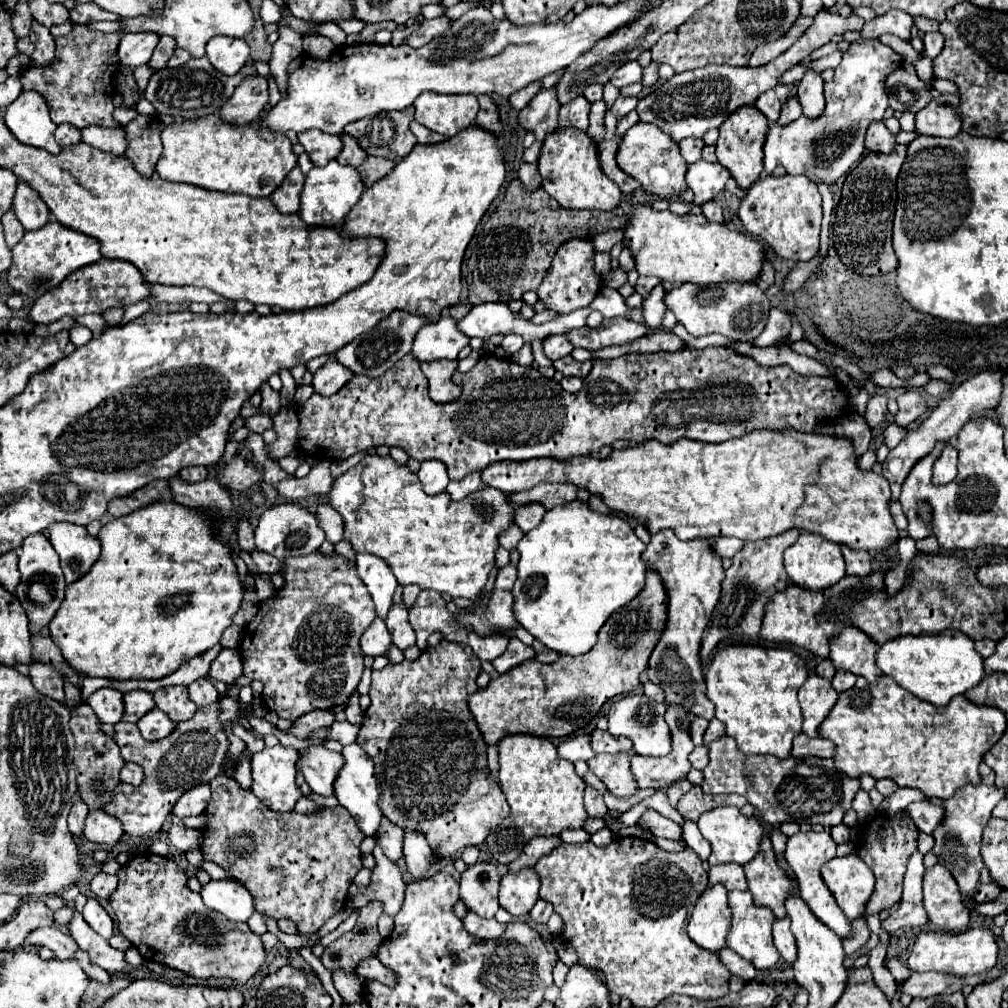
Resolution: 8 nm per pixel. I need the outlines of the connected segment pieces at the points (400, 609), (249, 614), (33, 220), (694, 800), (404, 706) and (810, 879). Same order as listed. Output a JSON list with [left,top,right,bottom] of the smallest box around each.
[[385,604,415,650],[233,588,260,626],[13,182,49,230],[677,786,747,822],[357,642,509,858],[785,830,851,940]]

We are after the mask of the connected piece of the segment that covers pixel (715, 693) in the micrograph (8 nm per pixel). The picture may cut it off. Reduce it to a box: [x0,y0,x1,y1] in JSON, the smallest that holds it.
[705,644,805,758]

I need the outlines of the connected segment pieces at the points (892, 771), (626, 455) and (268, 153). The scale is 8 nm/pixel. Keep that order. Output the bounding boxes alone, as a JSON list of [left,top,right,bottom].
[[819,676,1005,798],[481,430,899,550],[155,116,297,198]]

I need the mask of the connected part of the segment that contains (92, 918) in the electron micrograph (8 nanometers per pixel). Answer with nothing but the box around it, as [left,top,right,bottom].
[83,898,113,940]

